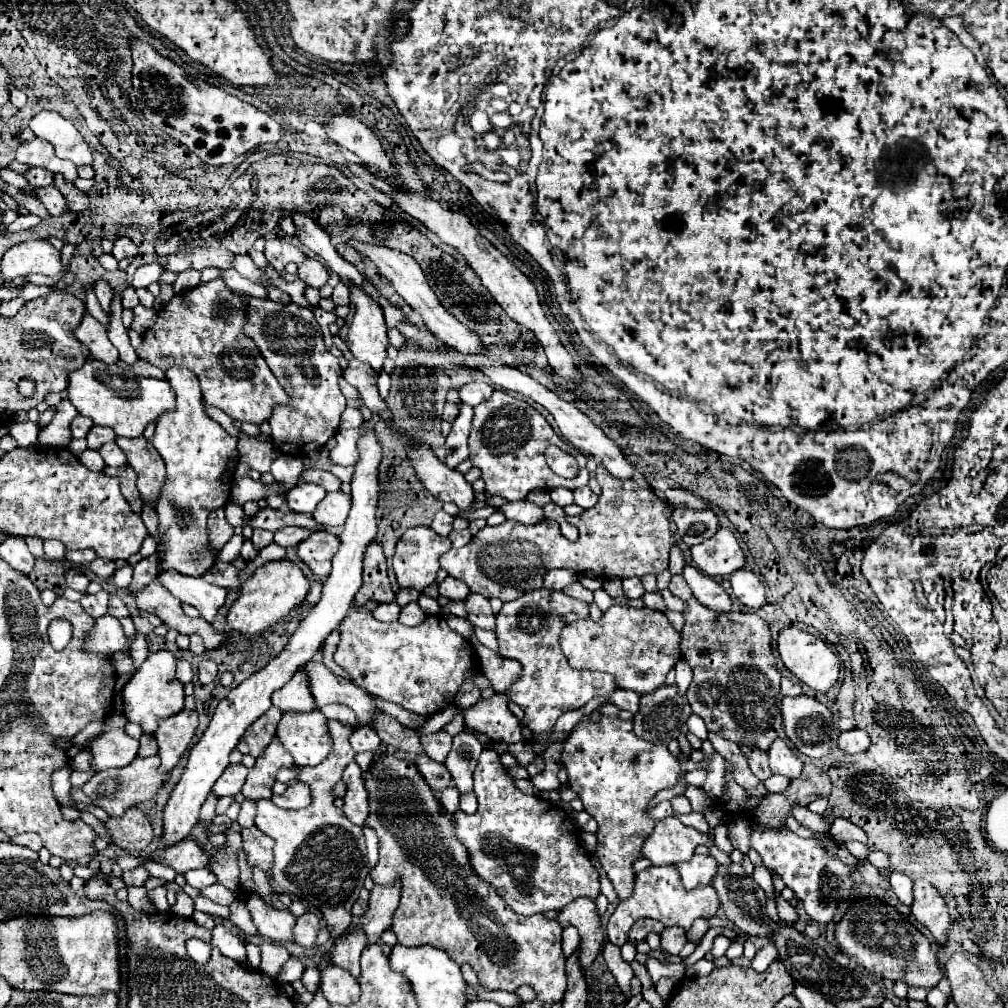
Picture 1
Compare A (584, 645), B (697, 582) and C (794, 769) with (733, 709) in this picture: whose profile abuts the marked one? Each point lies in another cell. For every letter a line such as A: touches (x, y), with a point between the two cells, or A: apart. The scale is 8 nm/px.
A: touches (680, 643)
B: touches (701, 602)
C: touches (772, 743)

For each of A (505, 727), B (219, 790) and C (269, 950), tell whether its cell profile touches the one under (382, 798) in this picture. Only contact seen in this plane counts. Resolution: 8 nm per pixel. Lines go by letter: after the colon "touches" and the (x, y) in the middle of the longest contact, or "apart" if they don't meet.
A: apart
B: apart
C: apart

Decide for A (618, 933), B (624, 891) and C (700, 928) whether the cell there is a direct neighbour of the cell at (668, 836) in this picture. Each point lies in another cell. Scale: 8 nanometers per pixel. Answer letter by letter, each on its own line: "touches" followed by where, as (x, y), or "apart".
A: touches (663, 865)
B: touches (646, 839)
C: apart

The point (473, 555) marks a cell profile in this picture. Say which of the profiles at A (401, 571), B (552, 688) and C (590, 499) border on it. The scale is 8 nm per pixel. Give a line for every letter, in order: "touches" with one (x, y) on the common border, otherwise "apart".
A: touches (441, 556)
B: touches (522, 595)
C: touches (594, 505)

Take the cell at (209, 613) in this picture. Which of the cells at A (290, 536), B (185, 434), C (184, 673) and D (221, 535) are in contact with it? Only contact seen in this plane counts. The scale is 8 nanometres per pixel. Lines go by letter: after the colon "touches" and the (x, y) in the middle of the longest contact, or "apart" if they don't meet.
A: apart
B: touches (182, 574)
C: apart
D: apart

